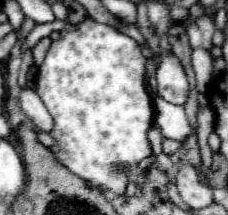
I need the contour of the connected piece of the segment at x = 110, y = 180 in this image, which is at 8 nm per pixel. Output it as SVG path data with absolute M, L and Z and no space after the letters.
M87 18L75 30L61 32L61 40L53 40L37 74L37 94L55 122L51 136L57 140L57 148L51 148L53 154L91 186L111 188L117 196L125 194L127 178L115 172L115 164L137 164L151 156L147 132L153 126L153 108L143 78L145 60L133 38L117 32L113 26Z

